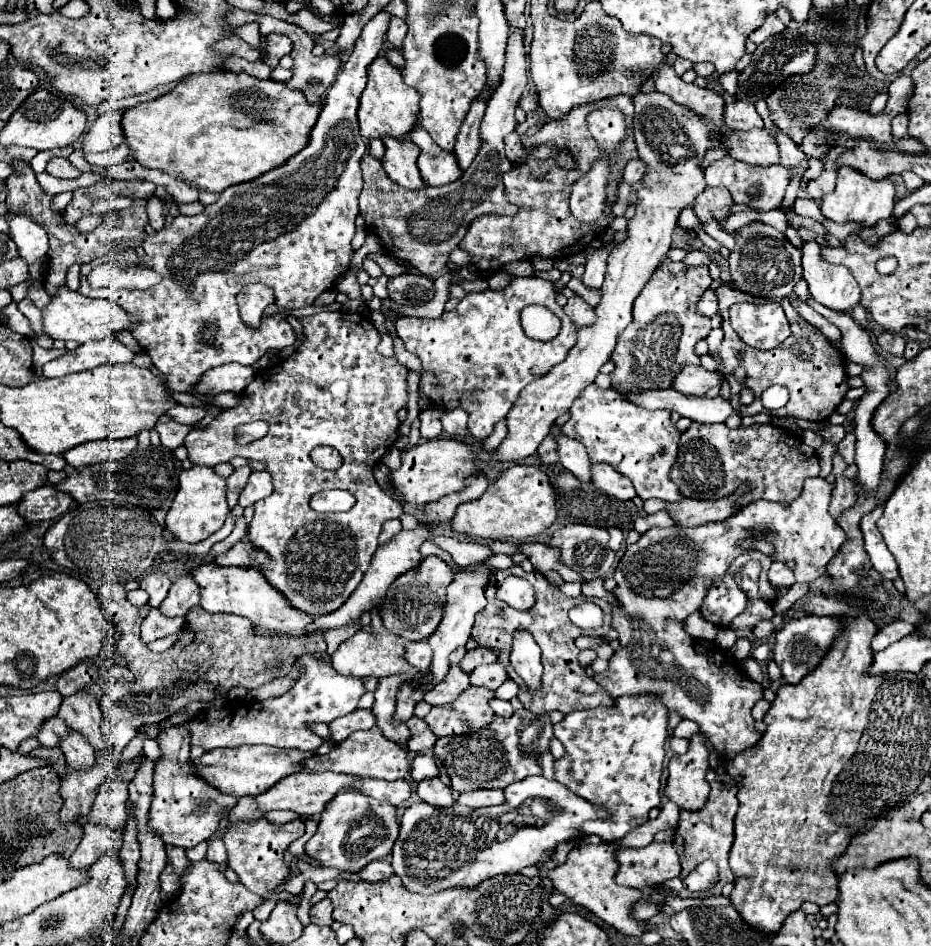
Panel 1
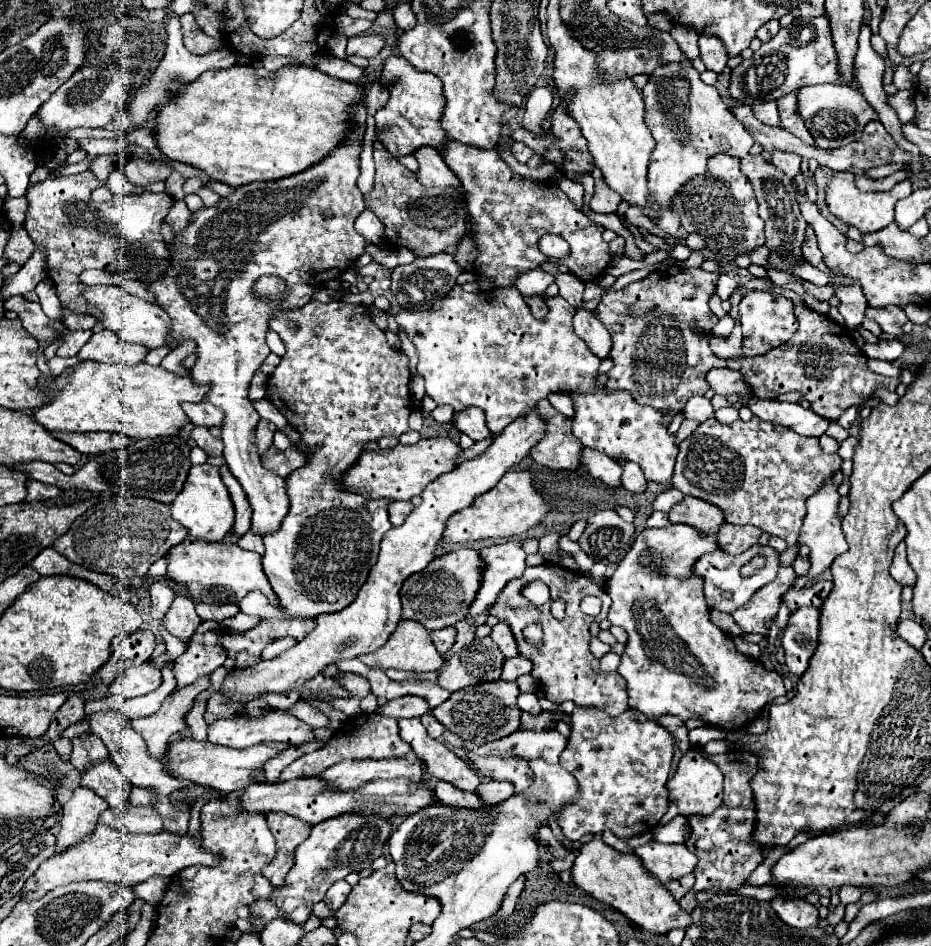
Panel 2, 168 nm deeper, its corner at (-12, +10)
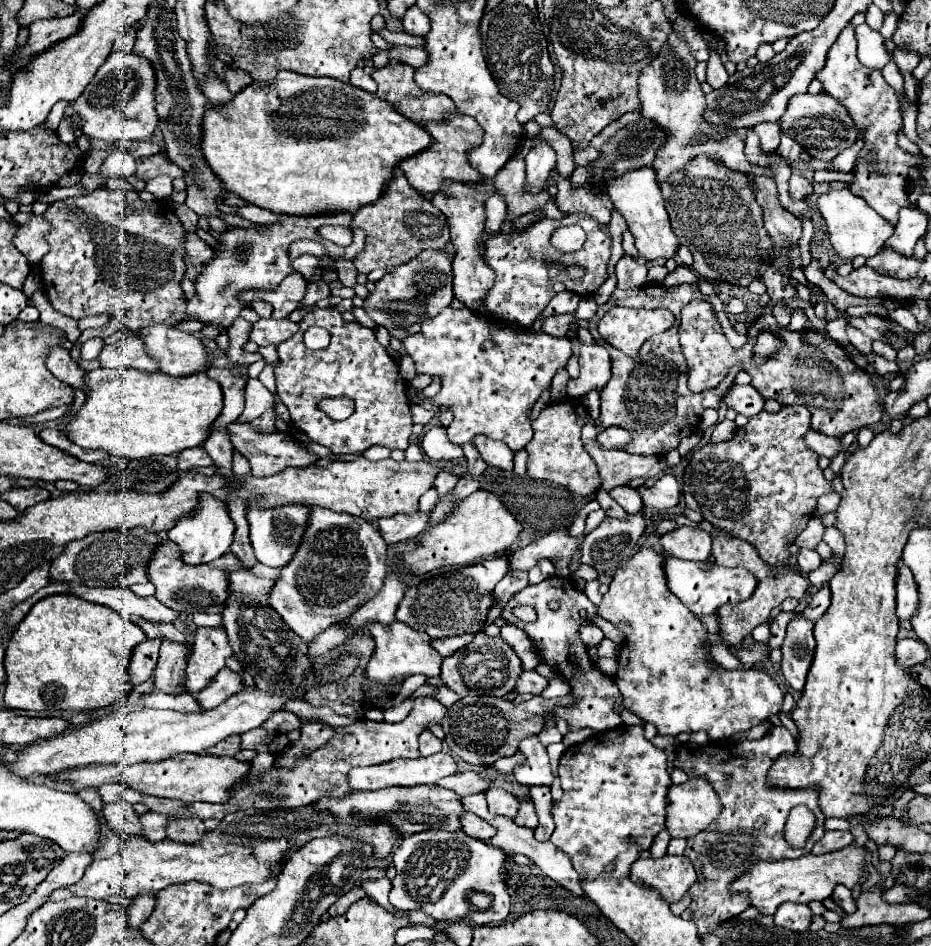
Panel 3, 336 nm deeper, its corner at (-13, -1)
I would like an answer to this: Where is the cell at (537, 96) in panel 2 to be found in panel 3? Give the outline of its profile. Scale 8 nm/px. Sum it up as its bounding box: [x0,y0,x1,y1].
[526,136,556,192]

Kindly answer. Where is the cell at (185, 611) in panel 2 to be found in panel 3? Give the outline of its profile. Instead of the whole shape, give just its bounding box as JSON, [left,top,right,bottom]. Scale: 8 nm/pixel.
[154,640,188,694]

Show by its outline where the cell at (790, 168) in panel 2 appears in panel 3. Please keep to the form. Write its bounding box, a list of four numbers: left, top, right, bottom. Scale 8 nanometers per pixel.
[790,174,812,200]

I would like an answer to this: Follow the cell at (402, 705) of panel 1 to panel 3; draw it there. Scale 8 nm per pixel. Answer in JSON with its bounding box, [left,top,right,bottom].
[486,572,528,626]

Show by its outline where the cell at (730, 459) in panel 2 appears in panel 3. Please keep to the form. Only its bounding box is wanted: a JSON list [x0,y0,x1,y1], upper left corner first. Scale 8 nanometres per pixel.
[682,406,834,568]

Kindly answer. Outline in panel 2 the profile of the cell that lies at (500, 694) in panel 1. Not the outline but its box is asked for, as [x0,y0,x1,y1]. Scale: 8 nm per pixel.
[517,675,539,693]

